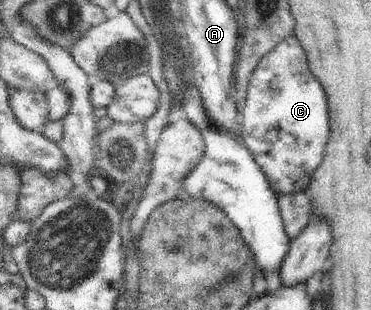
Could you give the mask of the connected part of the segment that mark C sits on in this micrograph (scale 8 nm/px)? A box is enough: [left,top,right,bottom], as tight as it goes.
[243,35,331,195]

